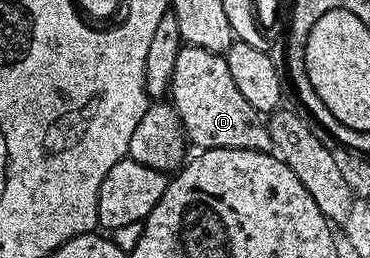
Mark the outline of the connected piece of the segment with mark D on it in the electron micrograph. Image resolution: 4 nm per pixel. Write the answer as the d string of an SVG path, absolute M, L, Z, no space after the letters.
M183 43L182 49L176 54L176 64L172 69L168 100L174 105L187 141L193 147L195 144L195 149L271 151L266 120L255 108L248 106L244 94L240 94L240 89L236 87L236 81L228 70L225 55Z

